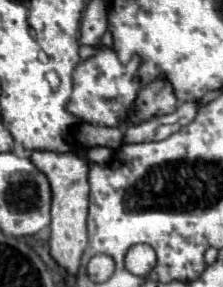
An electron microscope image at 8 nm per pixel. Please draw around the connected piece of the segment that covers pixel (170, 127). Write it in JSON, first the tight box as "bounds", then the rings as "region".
{"bounds":[124,102,198,142],"region":[[[184,102],[172,114],[156,116],[156,118],[150,118],[146,122],[140,122],[136,126],[124,128],[124,136],[126,136],[124,142],[156,142],[156,140],[164,140],[164,138],[172,136],[176,130],[184,128],[188,122],[192,122],[196,112],[198,112],[196,102]]]}

